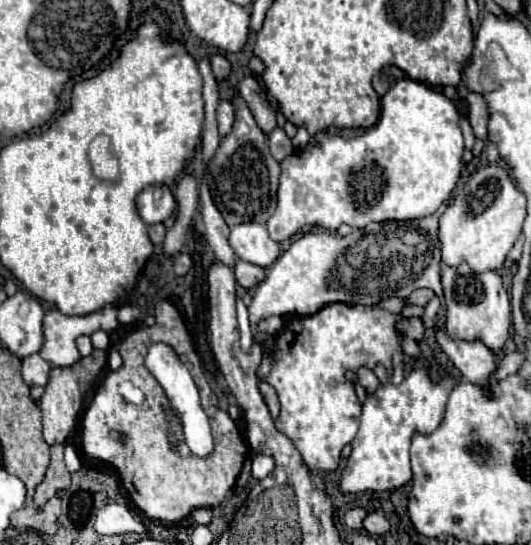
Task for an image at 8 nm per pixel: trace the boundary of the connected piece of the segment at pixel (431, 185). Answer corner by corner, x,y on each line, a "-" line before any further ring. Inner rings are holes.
400,77
390,91
382,97
382,111
376,125
366,129
358,137
340,137
318,133
312,149
296,151
286,157
280,173
278,207
268,219
270,237
278,243
290,239
296,231
306,225
322,225
324,229
336,231
342,223
352,227
364,227
372,221
406,221
432,215
444,201
454,193
454,187
464,171
464,143
460,131
460,115
450,97
442,91
434,91
430,85

